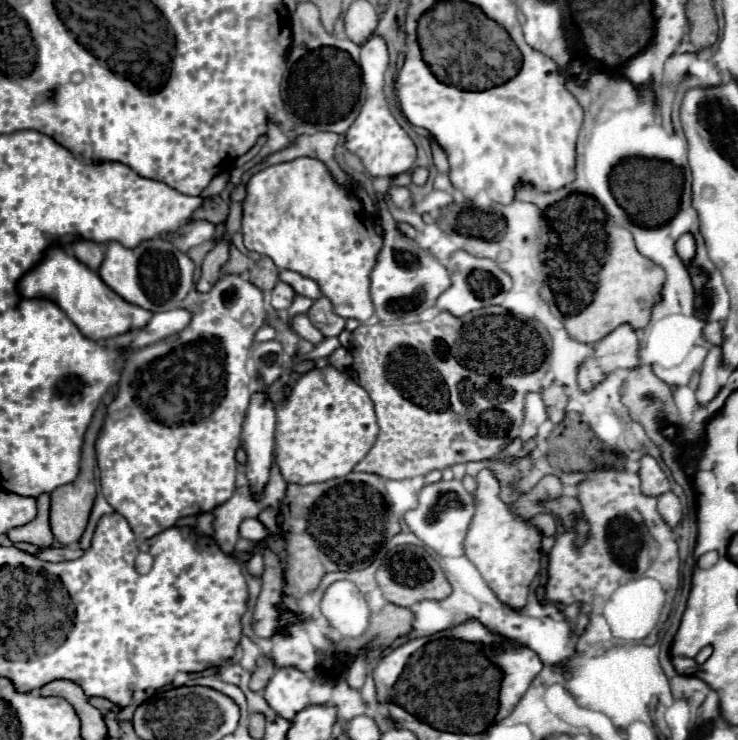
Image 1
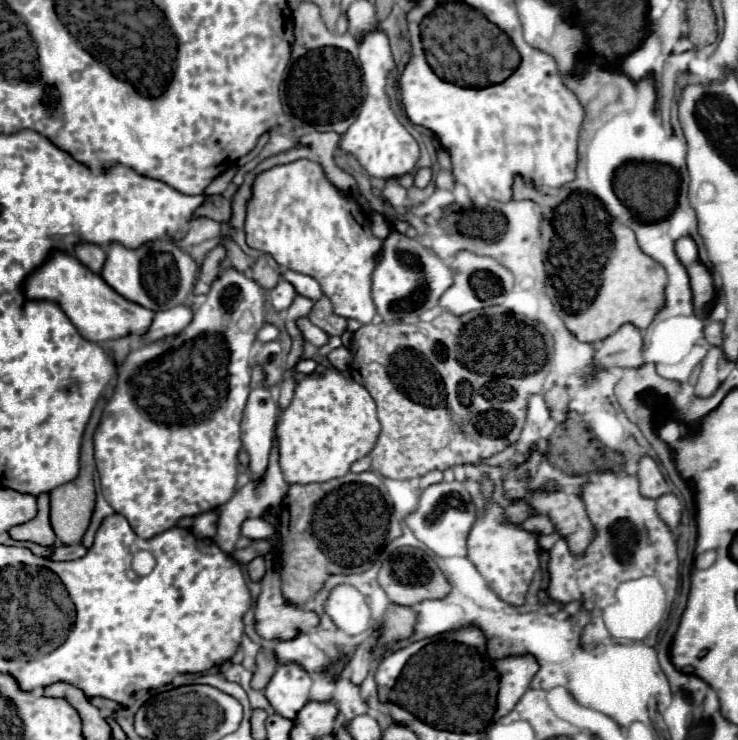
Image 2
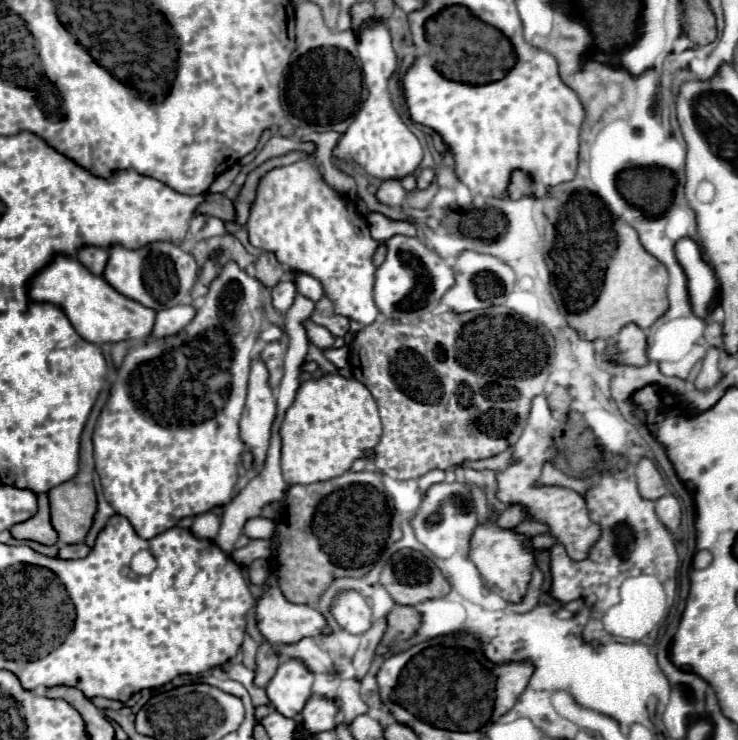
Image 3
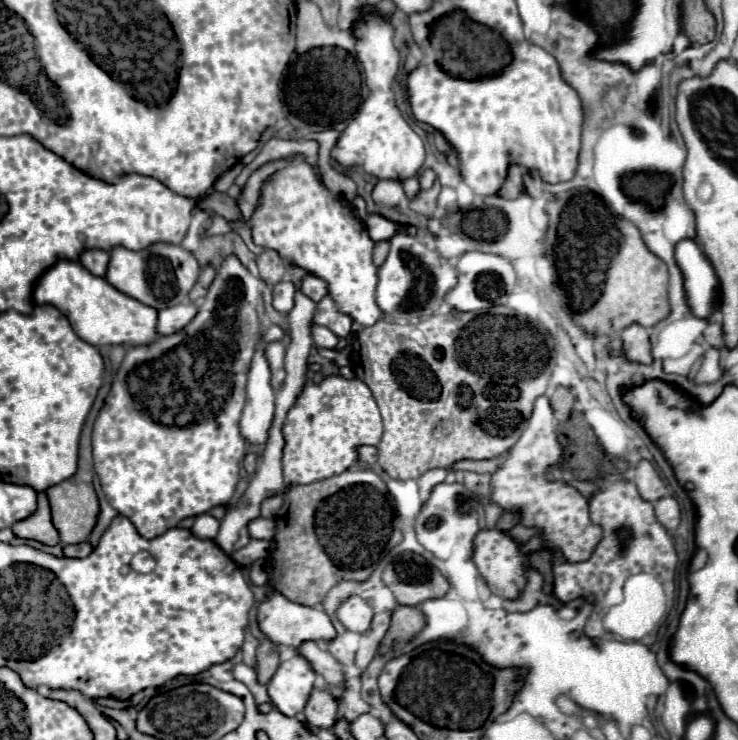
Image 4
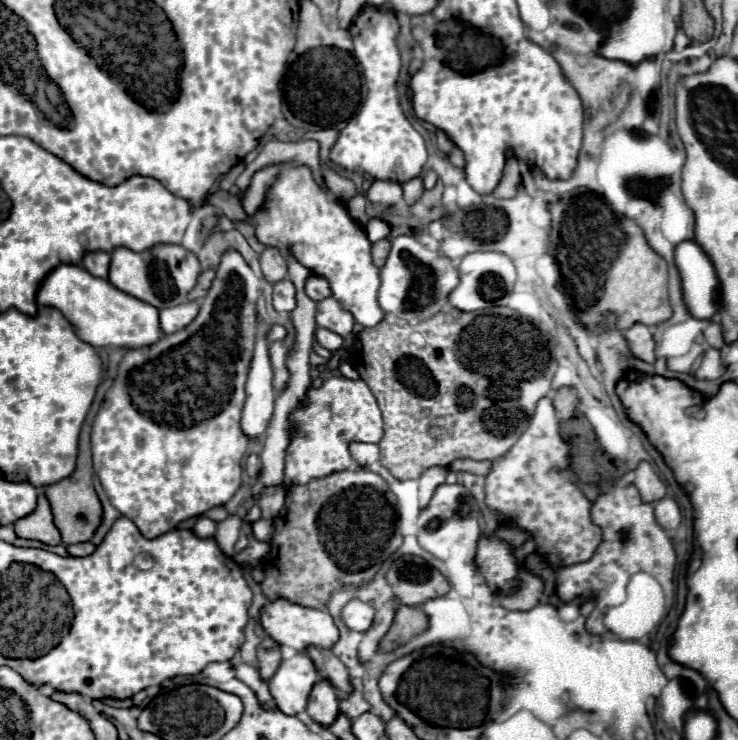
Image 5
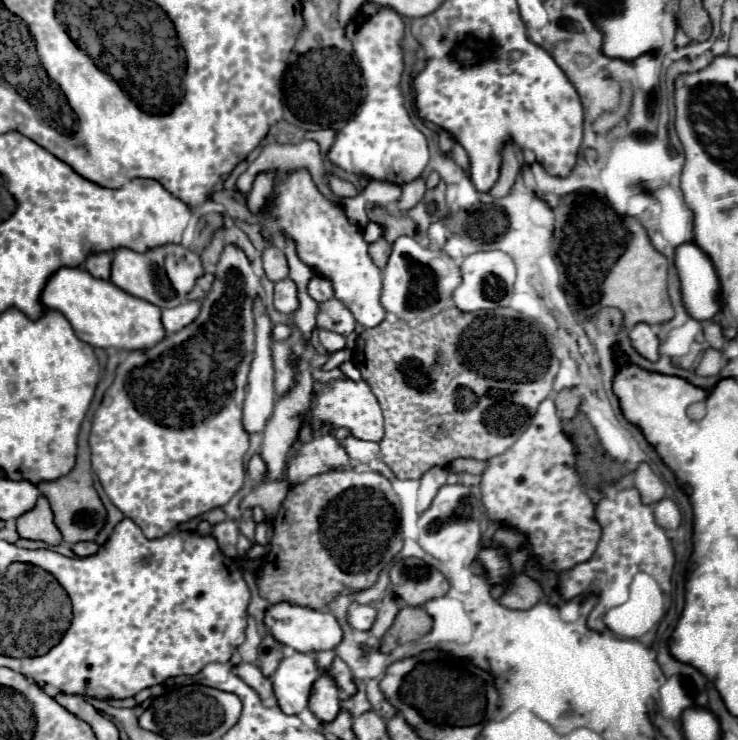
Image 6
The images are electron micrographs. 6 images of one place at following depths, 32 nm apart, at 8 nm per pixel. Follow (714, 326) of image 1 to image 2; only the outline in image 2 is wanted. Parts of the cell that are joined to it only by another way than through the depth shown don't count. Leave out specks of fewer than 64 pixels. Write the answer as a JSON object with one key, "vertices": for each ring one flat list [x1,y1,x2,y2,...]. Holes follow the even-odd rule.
{"vertices":[[708,322,704,328,704,338,710,346,722,346,722,324,720,322]]}

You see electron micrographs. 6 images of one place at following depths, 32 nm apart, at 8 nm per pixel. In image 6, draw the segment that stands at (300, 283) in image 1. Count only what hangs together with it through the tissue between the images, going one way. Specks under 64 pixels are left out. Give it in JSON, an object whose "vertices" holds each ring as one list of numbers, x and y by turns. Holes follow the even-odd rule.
{"vertices":[[314,276,308,284,308,294,316,300,316,302,324,302,328,298,334,296,334,288,332,288,332,282,324,276]]}

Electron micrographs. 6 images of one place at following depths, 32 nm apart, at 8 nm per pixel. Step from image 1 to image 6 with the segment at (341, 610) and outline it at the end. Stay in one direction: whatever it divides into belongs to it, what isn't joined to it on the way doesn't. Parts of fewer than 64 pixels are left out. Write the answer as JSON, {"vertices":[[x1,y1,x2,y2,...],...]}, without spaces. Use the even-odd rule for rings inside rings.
{"vertices":[[352,604,348,610,348,622,356,630,370,630,376,620,376,608,370,604]]}

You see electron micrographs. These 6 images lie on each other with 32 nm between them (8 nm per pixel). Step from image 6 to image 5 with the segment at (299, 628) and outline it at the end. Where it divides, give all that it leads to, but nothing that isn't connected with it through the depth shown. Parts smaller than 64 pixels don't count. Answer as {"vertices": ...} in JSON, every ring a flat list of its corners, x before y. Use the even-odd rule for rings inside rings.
{"vertices":[[274,600,274,602,268,602,264,608,262,608,262,626,264,630,268,632,268,636,272,636,278,644,282,646,290,646,298,652,304,652,308,650,310,646,314,648,332,648,338,638,340,638,340,632,338,632,338,626,334,624,332,616,328,614,328,610,322,610,322,608,306,608,306,606,298,606,298,604,292,604,288,600]]}

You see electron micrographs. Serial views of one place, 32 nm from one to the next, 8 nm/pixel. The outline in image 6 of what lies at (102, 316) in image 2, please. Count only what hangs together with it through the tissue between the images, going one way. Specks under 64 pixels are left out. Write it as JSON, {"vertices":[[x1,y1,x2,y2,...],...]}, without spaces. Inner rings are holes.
{"vertices":[[60,268,46,284,42,292,42,304,58,310,72,324,76,336,94,348,116,350,148,350,156,346,166,330,160,320,160,308,120,290,110,280,96,280,82,268]]}

